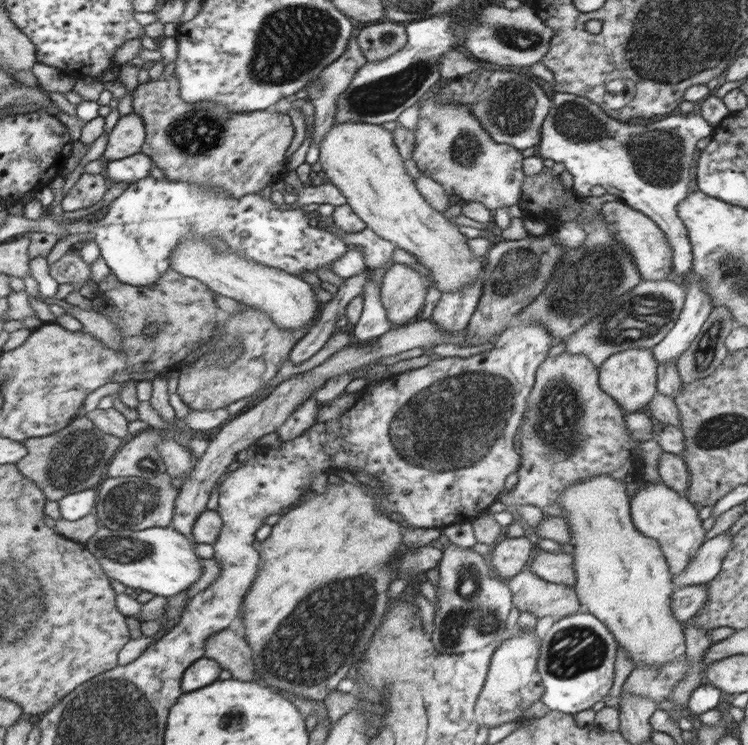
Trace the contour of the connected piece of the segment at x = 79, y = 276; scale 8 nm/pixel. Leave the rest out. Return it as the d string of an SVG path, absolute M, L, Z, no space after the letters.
M67 254L65 258L61 258L61 261L52 263L50 273L58 284L75 284L77 289L91 281L91 266L79 254Z

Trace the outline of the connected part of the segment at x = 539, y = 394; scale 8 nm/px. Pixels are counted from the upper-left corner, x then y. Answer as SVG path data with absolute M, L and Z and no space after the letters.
M564 351L556 356L547 356L538 367L534 386L531 386L530 394L527 396L523 426L520 426L521 464L515 472L517 482L511 491L503 493L503 498L499 498L499 502L510 511L515 507L519 507L519 510L530 508L541 511L543 518L564 518L562 508L558 506L559 493L571 483L599 473L623 481L626 474L639 469L639 462L635 458L639 458L641 454L641 449L637 448L637 440L633 440L631 434L625 430L624 416L625 413L614 399L601 388L597 388L597 370L590 359L583 354L571 356Z

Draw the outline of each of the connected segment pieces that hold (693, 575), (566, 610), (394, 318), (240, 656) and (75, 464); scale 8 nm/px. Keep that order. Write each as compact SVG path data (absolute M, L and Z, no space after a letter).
M724 532L710 540L705 540L694 558L682 572L675 574L674 584L681 588L706 585L720 570L725 554L729 551L732 538Z
M523 570L515 577L505 580L505 584L508 586L511 594L512 607L517 608L519 613L529 612L529 614L533 614L536 619L549 616L549 618L558 621L567 615L582 611L572 587L544 582L528 570Z
M392 263L380 282L380 301L391 327L409 322L423 306L425 282L409 265Z
M227 626L207 637L203 657L215 660L222 669L227 669L232 678L255 680L251 672L251 658L244 637L235 626Z
M86 415L79 416L57 433L26 440L24 444L29 448L29 453L17 464L27 478L39 484L49 501L58 501L69 494L80 493L97 486L103 478L101 472L105 472L105 468L111 466L115 455L127 444L128 438L107 434Z

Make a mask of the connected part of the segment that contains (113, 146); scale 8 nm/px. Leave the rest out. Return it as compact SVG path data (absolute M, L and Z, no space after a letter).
M135 114L120 116L110 133L110 139L103 159L119 160L140 152L143 145L143 124Z

